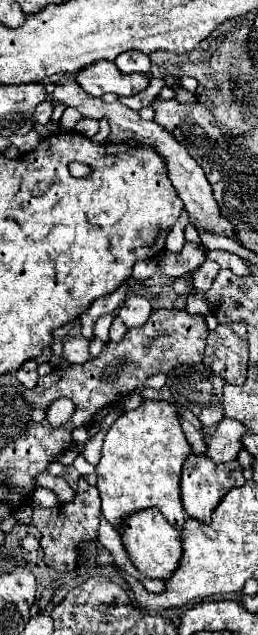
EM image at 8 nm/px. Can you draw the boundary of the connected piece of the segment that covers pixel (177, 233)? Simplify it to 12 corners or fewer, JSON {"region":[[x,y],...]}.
{"region":[[183,211],[167,235],[167,251],[179,253],[185,243],[183,231],[187,213]]}

